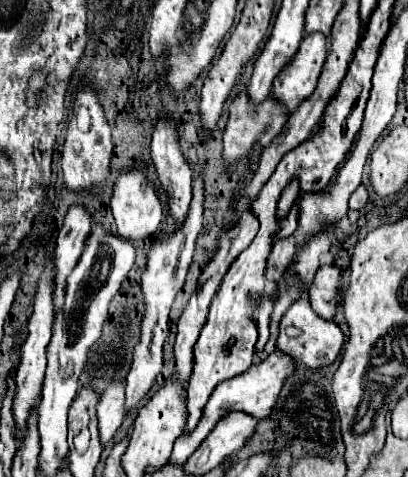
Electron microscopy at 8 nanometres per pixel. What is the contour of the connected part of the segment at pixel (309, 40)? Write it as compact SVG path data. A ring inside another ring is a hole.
M304 34L294 58L280 70L274 78L272 94L288 110L294 110L306 94L314 92L318 74L328 54L328 36L326 34Z

